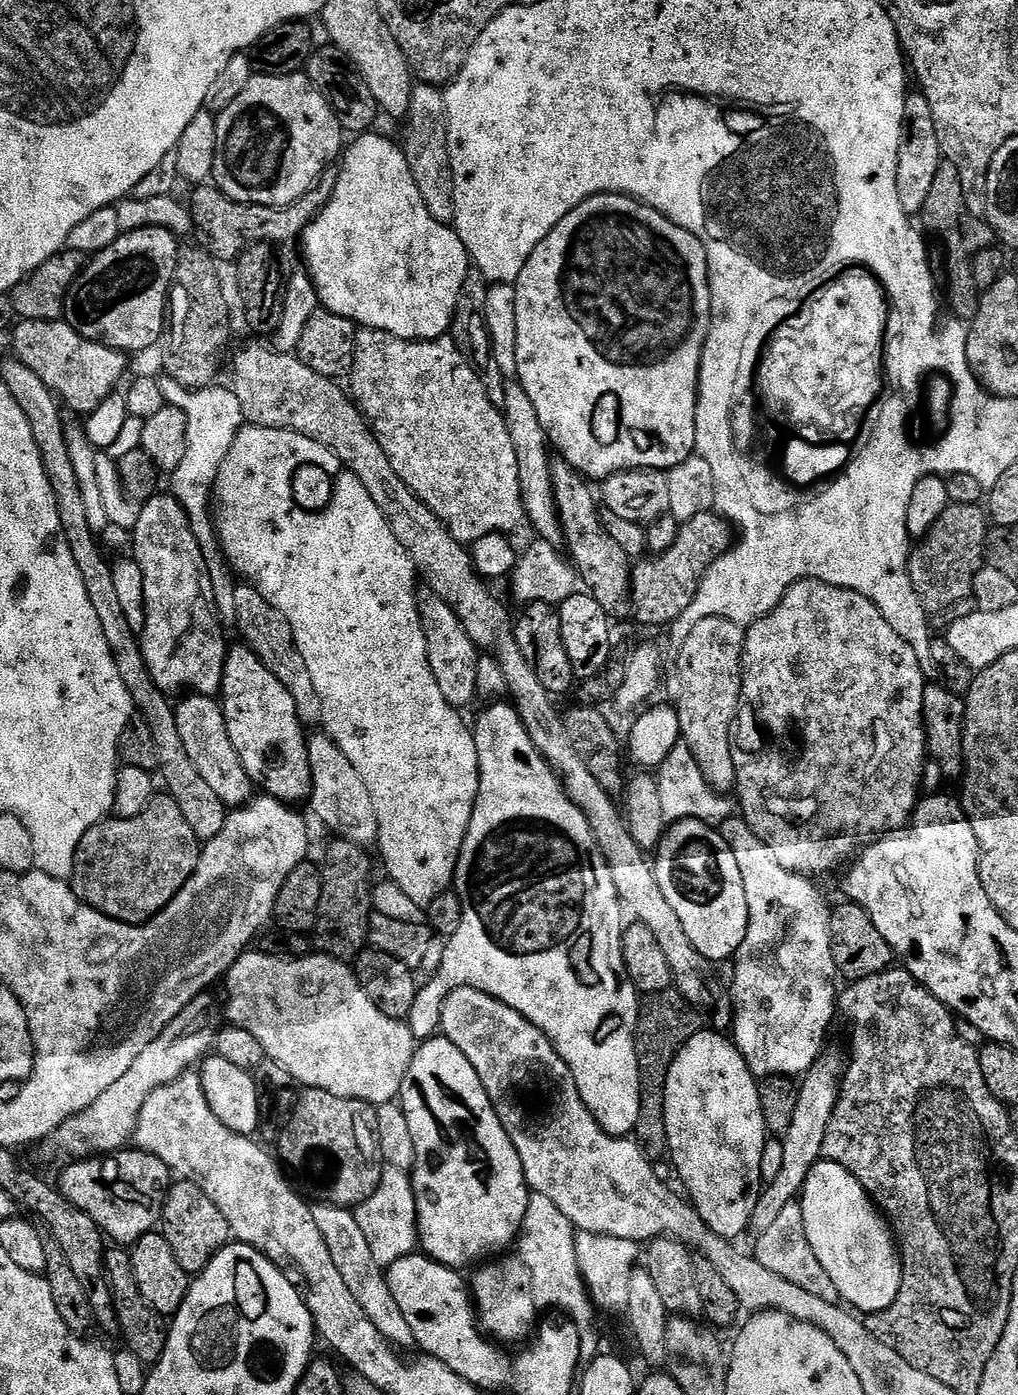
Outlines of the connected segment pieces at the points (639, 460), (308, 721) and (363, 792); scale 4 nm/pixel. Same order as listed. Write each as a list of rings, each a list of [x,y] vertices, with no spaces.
[[[623,194],[591,196],[586,202],[582,202],[574,210],[570,210],[570,214],[566,214],[566,218],[562,218],[562,222],[558,222],[558,226],[554,226],[554,230],[550,230],[550,234],[546,234],[546,238],[542,238],[542,242],[538,242],[534,254],[530,254],[530,258],[526,262],[522,274],[516,279],[515,287],[517,294],[518,383],[526,390],[530,402],[534,402],[534,410],[538,410],[538,418],[542,422],[551,447],[555,449],[555,451],[557,448],[557,450],[560,451],[557,453],[559,453],[563,459],[567,460],[572,468],[579,470],[583,476],[588,477],[589,481],[600,482],[609,476],[623,474],[629,470],[667,470],[678,466],[682,462],[686,462],[694,455],[696,450],[696,387],[700,381],[700,359],[702,358],[704,343],[708,337],[708,325],[710,320],[707,315],[696,316],[696,304],[692,301],[692,291],[697,288],[698,291],[707,293],[710,288],[710,273],[708,271],[708,256],[704,253],[704,243],[702,243],[693,232],[688,232],[682,226],[672,223],[668,217],[660,215],[655,208],[650,208],[647,204],[633,197]]]
[[[237,585],[235,592],[238,611],[237,629],[242,632],[243,641],[258,654],[263,665],[289,690],[290,696],[294,698],[295,710],[300,723],[306,728],[321,725],[323,723],[322,702],[314,688],[313,675],[310,674],[301,652],[296,648],[293,628],[286,621],[285,616],[269,603],[255,585]]]
[[[327,734],[308,736],[308,757],[310,758],[312,795],[309,796],[309,805],[321,822],[336,832],[341,839],[351,842],[361,848],[370,848],[379,841],[378,822],[373,799],[362,781],[361,775],[354,769],[353,763],[342,754],[331,736]]]

